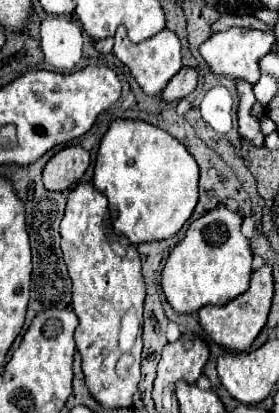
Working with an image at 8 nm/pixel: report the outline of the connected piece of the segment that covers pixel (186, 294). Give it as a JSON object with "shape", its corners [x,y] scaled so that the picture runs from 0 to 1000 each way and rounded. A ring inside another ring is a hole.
{"shape":[[[785,494],[685,538],[670,571],[613,605],[584,654],[584,707],[642,760],[706,755],[742,736],[814,736],[892,697],[900,678],[900,600],[864,567],[871,523]]]}

